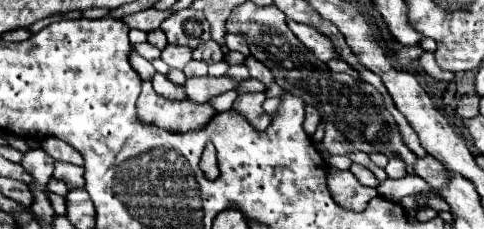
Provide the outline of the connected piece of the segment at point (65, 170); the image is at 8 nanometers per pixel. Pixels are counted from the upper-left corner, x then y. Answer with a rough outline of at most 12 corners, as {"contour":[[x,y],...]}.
{"contour":[[56,161],[54,177],[68,189],[84,187],[84,169]]}

